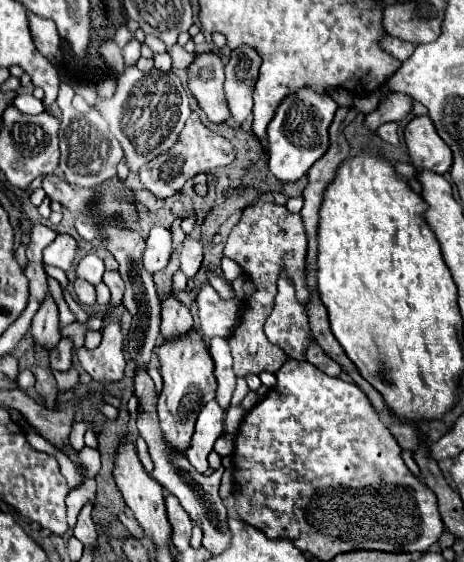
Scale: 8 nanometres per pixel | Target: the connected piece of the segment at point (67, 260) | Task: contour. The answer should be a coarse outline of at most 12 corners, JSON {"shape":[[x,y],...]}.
{"shape":[[59,234],[43,262],[67,270],[75,258],[75,240]]}

